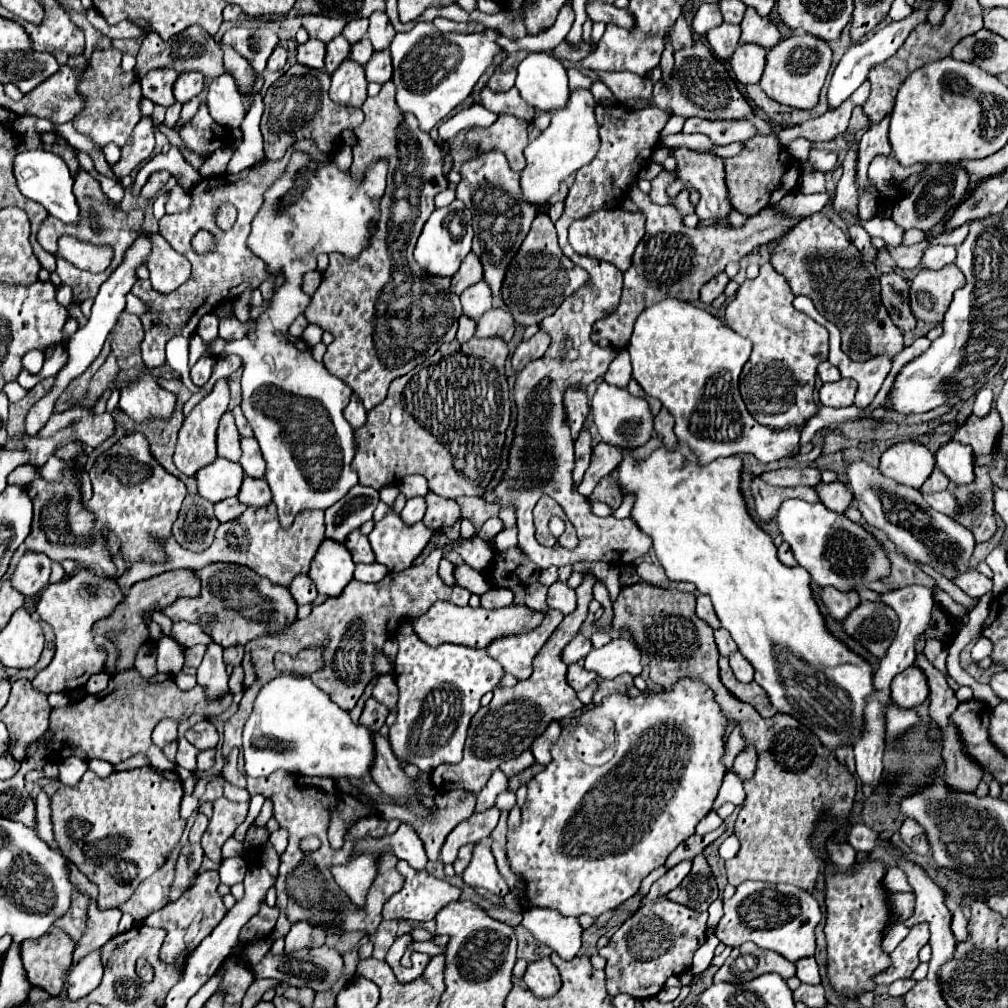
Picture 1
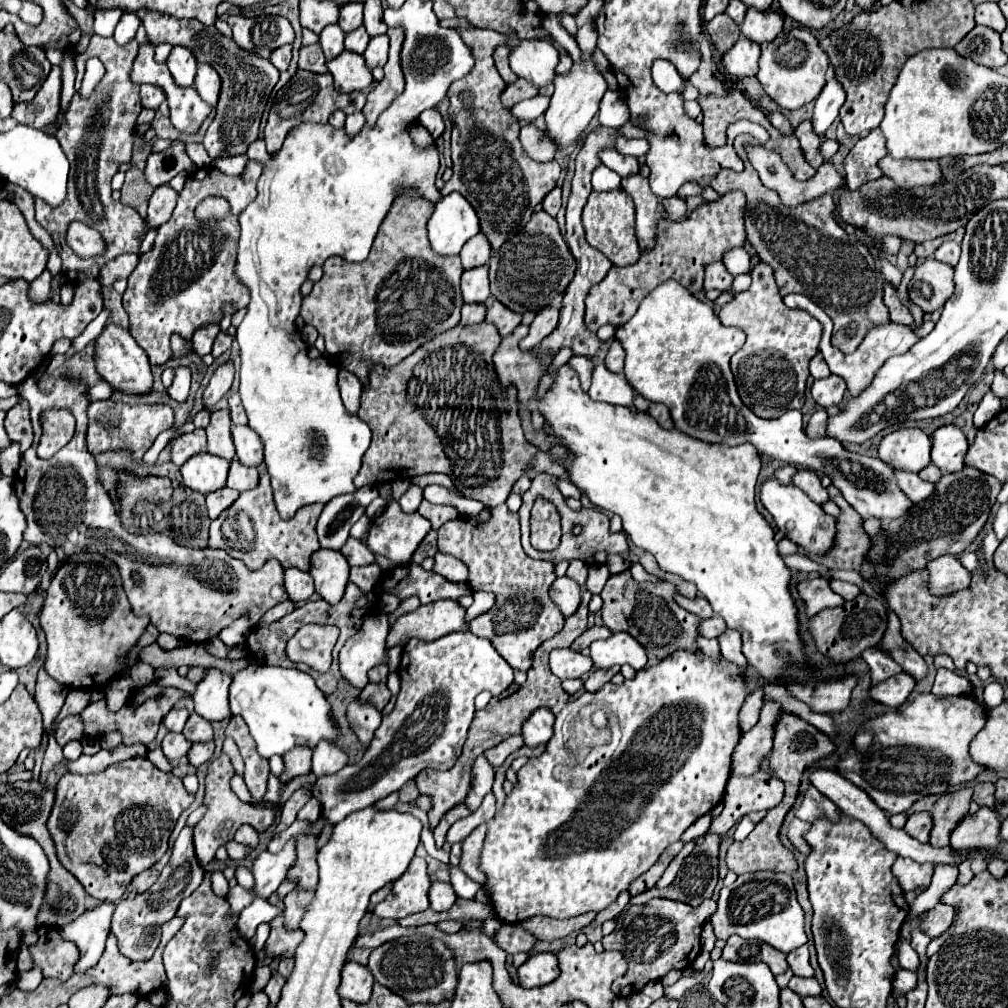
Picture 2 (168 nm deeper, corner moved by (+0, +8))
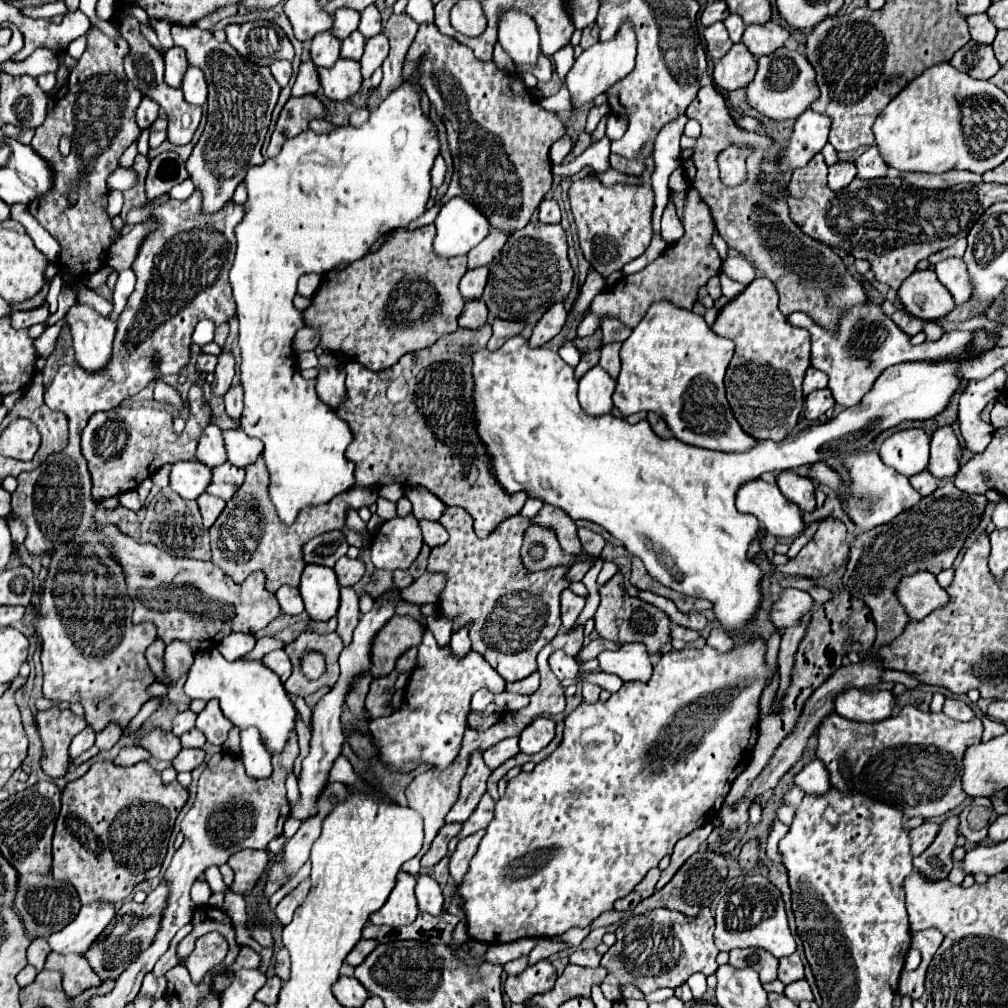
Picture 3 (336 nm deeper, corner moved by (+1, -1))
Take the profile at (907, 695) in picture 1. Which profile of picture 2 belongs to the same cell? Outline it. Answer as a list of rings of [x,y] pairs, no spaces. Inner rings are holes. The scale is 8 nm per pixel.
[[[902,671],[882,681],[880,685],[876,685],[868,695],[874,703],[882,703],[888,707],[900,707],[908,699],[908,695],[914,691],[914,687],[916,687],[916,679]]]

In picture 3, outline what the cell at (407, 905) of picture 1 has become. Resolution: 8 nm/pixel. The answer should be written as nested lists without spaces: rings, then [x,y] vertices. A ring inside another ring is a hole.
[[[399,872],[395,888],[391,890],[391,896],[383,904],[383,908],[369,918],[371,924],[379,924],[379,926],[385,924],[385,926],[399,928],[413,922],[419,914],[413,888],[415,888],[415,876],[407,872]]]

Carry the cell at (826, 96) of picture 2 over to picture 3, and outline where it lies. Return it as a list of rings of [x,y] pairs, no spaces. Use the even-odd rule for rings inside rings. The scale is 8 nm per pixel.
[[[813,110],[803,112],[793,126],[791,138],[787,146],[781,152],[779,158],[779,172],[787,174],[797,168],[807,166],[807,162],[823,150],[827,144],[827,134],[831,128],[831,120],[827,116],[821,116]]]

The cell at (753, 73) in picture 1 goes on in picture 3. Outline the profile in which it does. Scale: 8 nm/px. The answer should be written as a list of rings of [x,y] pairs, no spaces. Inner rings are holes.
[[[735,44],[721,60],[715,62],[713,80],[723,90],[737,90],[745,88],[751,78],[755,76],[757,60],[749,54],[745,44]]]

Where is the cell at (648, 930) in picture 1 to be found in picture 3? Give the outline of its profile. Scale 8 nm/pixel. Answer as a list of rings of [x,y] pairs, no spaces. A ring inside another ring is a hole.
[[[655,908],[655,910],[649,910],[645,914],[629,918],[627,922],[623,922],[615,930],[617,942],[607,950],[607,954],[601,960],[601,966],[607,970],[605,982],[601,984],[601,990],[603,990],[605,998],[609,1002],[621,1000],[621,990],[619,990],[621,984],[633,984],[643,994],[649,994],[649,992],[653,992],[657,988],[663,988],[663,986],[669,986],[669,988],[675,990],[677,986],[685,984],[687,978],[695,972],[703,972],[705,976],[715,974],[717,968],[719,968],[719,964],[715,962],[719,950],[713,942],[713,930],[715,930],[715,920],[713,920],[709,908],[703,908],[697,916],[685,916],[681,912],[671,912],[667,908]]]

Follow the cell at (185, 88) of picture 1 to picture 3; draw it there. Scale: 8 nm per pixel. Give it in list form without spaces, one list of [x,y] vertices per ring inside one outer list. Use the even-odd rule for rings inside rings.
[[[173,46],[165,52],[165,82],[173,88],[181,86],[181,78],[185,76],[187,70],[187,56],[185,50],[181,50],[179,46]]]

